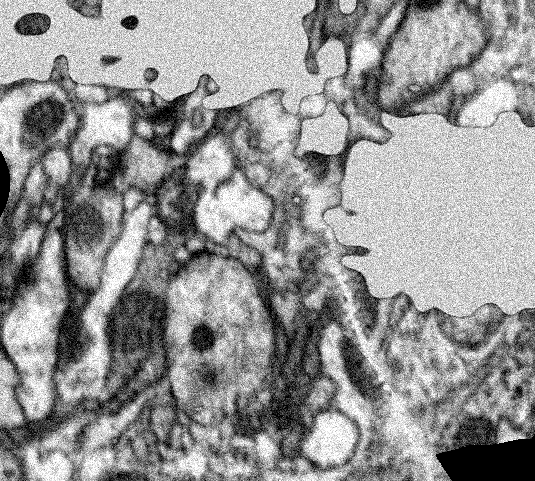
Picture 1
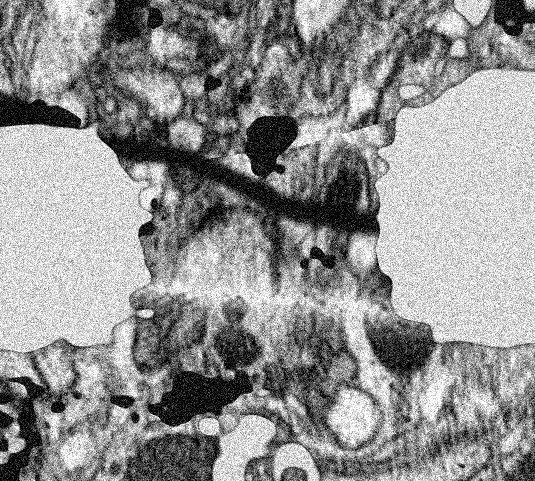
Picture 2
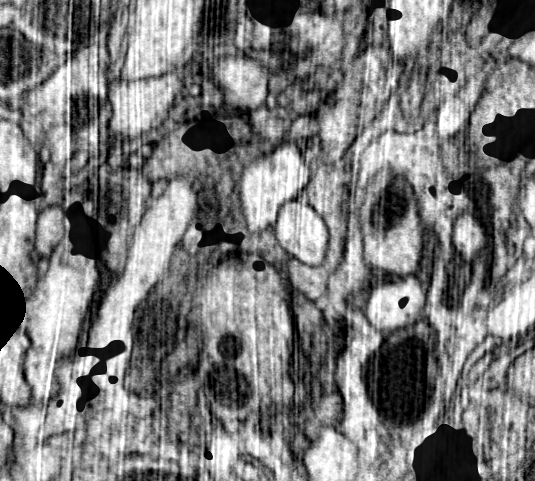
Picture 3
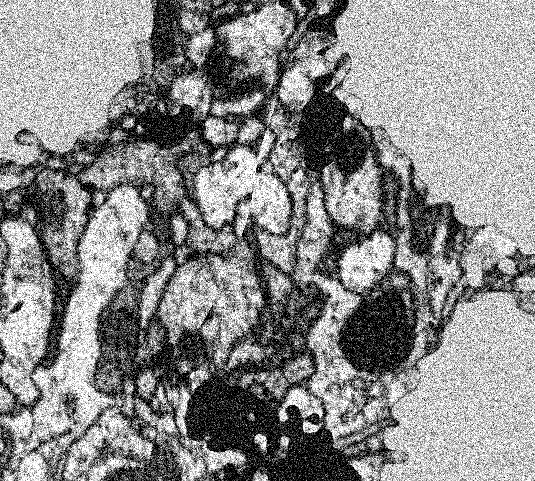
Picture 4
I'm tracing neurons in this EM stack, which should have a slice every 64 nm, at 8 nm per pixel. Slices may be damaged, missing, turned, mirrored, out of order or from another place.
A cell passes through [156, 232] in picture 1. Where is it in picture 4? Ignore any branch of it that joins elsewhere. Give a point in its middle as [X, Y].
[146, 249]

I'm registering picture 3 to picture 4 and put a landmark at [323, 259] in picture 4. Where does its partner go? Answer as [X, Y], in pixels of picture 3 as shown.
[352, 290]

